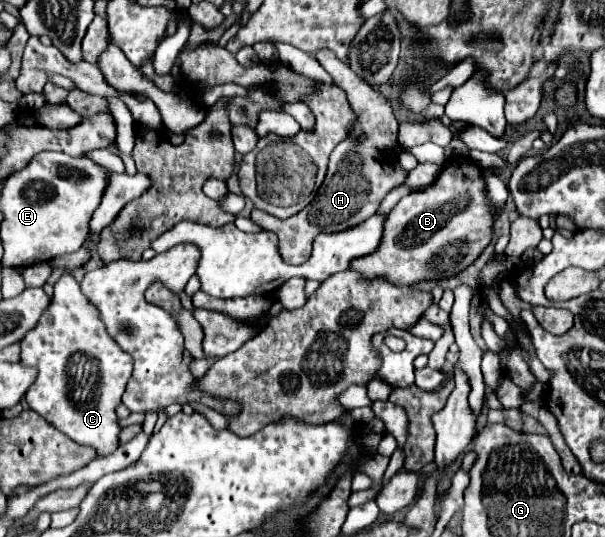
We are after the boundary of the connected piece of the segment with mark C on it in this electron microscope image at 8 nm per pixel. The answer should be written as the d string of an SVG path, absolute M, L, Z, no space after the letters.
M63 275L39 323L21 341L21 363L37 367L37 381L27 391L27 403L45 421L69 435L75 443L93 447L97 457L119 447L119 419L115 409L133 371L131 357L107 335L97 309L85 299L79 283Z

